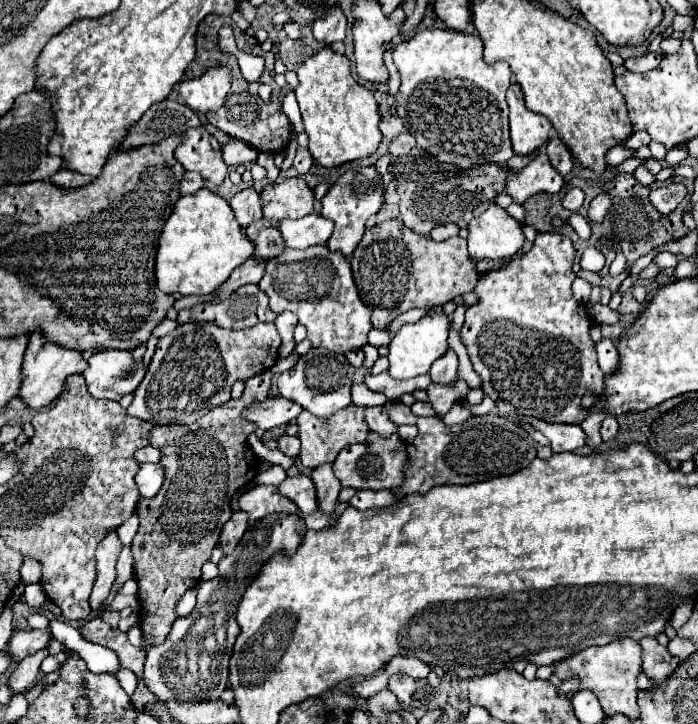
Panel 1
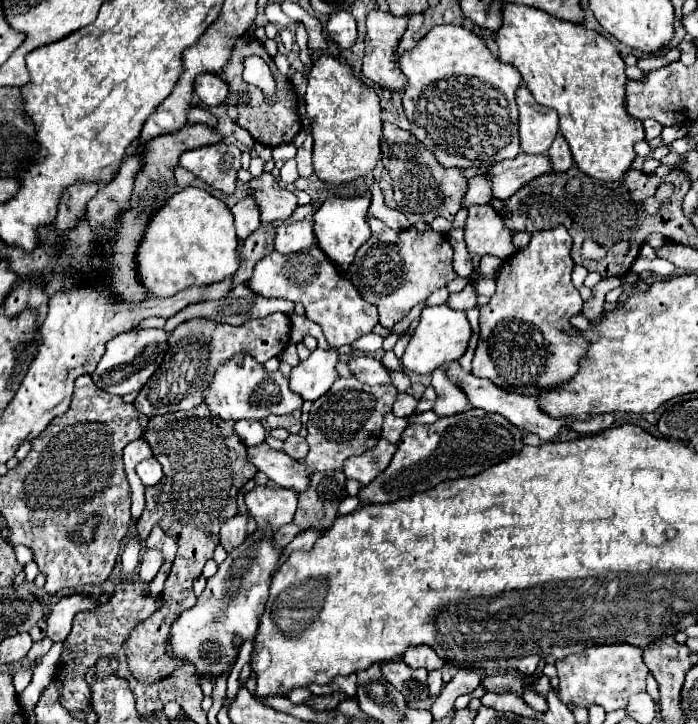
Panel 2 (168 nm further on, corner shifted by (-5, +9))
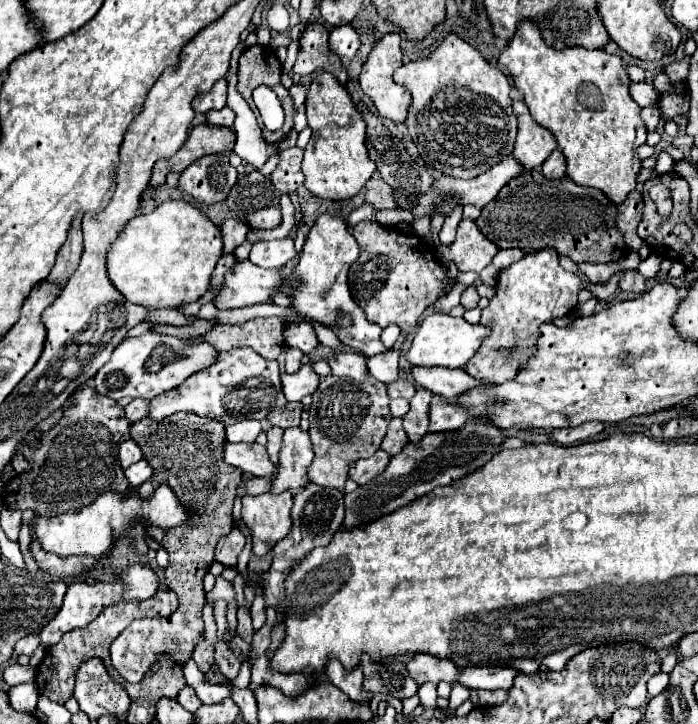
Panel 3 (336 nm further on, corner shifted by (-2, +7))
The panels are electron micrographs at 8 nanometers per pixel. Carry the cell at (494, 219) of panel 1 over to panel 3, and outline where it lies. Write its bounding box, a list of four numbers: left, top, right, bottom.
[437,220,497,272]

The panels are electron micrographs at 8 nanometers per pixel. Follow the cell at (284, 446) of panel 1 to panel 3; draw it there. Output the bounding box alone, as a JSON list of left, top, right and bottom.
[273,428,313,494]

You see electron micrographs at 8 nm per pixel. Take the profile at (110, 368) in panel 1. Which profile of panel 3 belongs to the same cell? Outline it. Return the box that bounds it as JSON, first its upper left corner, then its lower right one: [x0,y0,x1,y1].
[93,332,219,400]

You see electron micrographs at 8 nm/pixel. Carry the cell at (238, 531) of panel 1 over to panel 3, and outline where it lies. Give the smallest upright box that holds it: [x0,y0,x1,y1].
[215,528,245,568]

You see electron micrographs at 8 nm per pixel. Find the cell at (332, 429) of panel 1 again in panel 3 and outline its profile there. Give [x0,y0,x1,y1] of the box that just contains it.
[309,376,389,490]

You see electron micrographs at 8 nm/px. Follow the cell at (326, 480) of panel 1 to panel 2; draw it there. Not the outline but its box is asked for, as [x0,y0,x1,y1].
[294,470,346,528]

